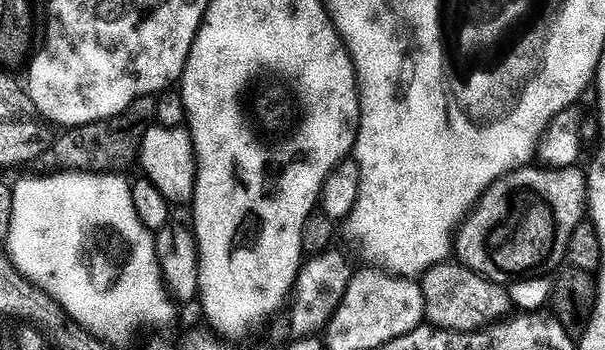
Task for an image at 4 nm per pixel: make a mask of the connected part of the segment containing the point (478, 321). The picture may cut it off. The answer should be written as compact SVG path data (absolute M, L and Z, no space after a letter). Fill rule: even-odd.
M438 265L425 278L425 314L430 325L441 331L475 334L477 330L490 327L502 321L501 312L509 314L513 305L509 291L504 285L484 279L477 272L470 272L463 266L448 270L448 265Z

